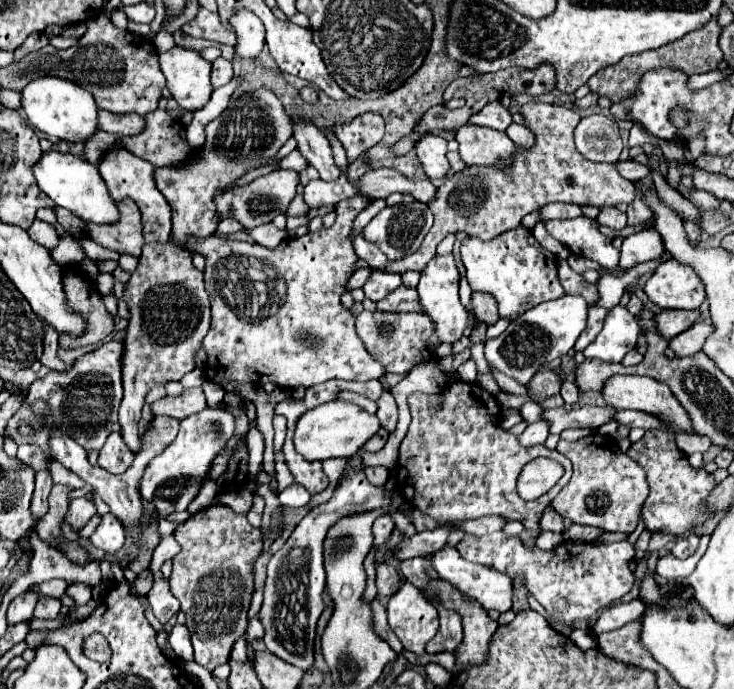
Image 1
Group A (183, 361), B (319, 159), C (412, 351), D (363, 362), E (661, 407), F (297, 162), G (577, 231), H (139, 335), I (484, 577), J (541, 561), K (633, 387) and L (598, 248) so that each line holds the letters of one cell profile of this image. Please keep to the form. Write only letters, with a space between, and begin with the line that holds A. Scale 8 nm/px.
A H
B
C
D
E K
F
G L
I
J

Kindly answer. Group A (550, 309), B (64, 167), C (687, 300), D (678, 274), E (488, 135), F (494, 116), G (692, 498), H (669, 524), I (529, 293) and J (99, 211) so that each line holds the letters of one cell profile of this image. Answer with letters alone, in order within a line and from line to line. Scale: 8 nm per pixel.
A
B J
C D
E
F
G H
I

